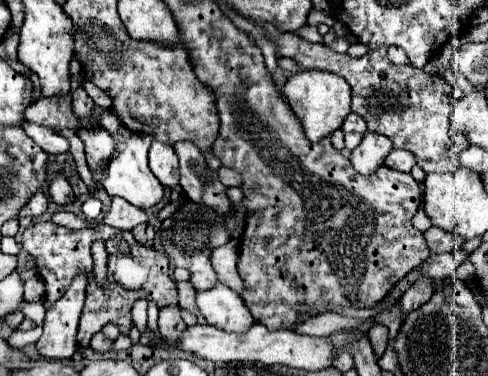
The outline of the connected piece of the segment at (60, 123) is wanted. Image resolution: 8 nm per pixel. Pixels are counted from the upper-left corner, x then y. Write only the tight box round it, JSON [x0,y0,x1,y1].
[26,96,78,132]

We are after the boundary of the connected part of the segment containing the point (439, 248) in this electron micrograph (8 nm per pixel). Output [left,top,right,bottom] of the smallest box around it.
[424,226,460,254]

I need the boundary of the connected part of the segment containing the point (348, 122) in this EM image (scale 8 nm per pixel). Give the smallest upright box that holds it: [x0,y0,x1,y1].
[342,112,366,134]

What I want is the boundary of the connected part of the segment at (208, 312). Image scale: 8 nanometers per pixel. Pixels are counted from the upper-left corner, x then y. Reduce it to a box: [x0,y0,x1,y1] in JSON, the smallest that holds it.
[196,284,254,332]

